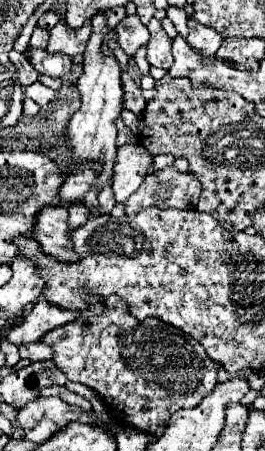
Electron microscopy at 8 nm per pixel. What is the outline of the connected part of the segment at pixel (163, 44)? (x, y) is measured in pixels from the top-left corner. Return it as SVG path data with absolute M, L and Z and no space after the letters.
M151 19L147 25L151 39L147 43L147 61L153 67L161 67L165 71L169 71L171 63L173 63L173 55L171 55L171 39L167 37L165 29L161 27L159 19Z

